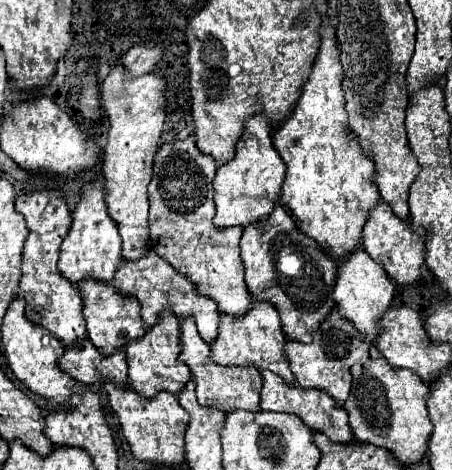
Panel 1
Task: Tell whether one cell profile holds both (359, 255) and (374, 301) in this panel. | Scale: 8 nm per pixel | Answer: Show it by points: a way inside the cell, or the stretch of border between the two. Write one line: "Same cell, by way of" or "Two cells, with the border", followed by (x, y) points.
Same cell, by way of (363, 284)

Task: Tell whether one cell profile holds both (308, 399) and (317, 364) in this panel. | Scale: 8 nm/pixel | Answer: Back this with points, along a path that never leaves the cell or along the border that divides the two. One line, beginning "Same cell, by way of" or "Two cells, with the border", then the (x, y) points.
Two cells, with the border (296, 383), (305, 389), (322, 391), (333, 398), (337, 407), (344, 407)

